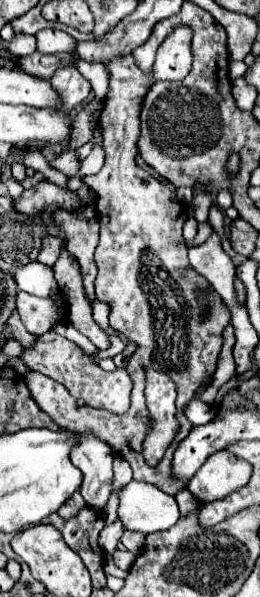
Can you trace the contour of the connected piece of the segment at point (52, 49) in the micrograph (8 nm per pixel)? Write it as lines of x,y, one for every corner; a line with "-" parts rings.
43,29
37,33
37,47
43,53
75,53
77,41
63,31

